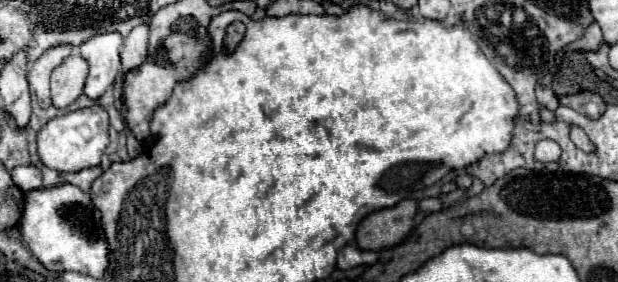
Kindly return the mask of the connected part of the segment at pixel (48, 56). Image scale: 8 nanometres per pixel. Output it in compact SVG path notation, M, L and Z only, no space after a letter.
M60 44L54 48L48 48L30 68L28 72L28 82L30 82L30 90L36 92L38 102L42 108L48 108L52 104L50 100L50 74L52 70L74 52L72 44Z

